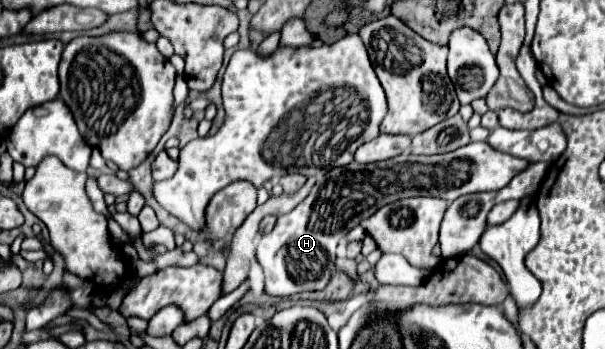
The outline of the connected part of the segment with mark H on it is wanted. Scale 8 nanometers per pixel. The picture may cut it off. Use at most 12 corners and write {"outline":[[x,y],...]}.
{"outline":[[470,142],[352,162],[262,236],[266,294],[324,290],[384,204],[500,190],[528,160]]}

